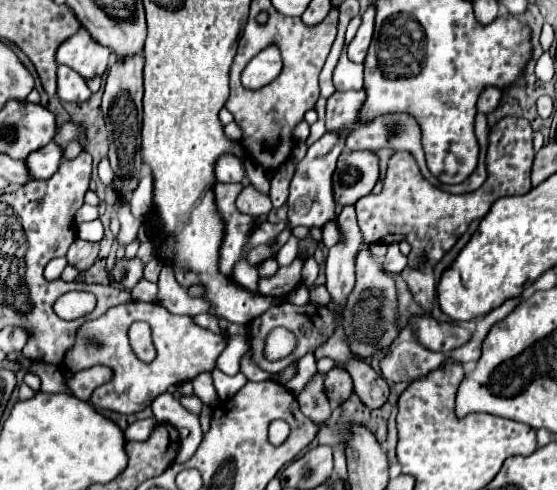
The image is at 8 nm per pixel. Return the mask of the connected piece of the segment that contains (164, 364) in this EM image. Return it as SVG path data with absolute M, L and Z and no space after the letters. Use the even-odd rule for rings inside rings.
M129 301L117 307L111 307L105 315L99 319L87 321L77 329L75 345L65 353L61 367L77 373L83 369L89 369L93 365L107 365L113 369L113 381L101 385L91 395L91 405L115 413L139 413L147 405L153 403L153 399L169 389L169 385L177 385L183 381L195 379L203 371L211 371L215 367L217 357L227 345L225 335L215 335L209 329L199 327L191 315L173 315L159 303L145 303L145 301ZM135 321L146 321L151 326L154 345L158 348L155 361L149 365L139 361L135 353L131 351L127 329ZM85 337L95 337L101 347L93 347L85 343Z

